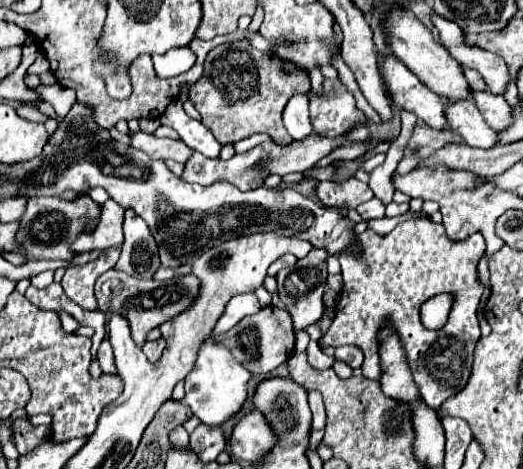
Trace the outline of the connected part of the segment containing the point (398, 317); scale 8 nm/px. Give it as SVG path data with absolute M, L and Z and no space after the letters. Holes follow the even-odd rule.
M415 218L399 222L387 236L365 230L359 234L359 244L359 256L351 256L347 252L339 254L345 284L341 296L337 298L333 324L327 336L319 340L319 345L321 348L337 348L343 344L359 346L365 354L363 376L379 380L381 368L377 354L377 332L385 320L393 322L405 346L409 366L423 400L431 408L439 410L443 401L467 384L475 344L481 338L477 306L483 294L483 286L477 280L477 264L485 254L485 240L481 234L473 234L459 242L449 240L443 224L437 224L431 218ZM441 292L453 294L455 304L447 324L441 330L427 330L421 324L419 308L425 300ZM437 340L439 352L431 352Z

